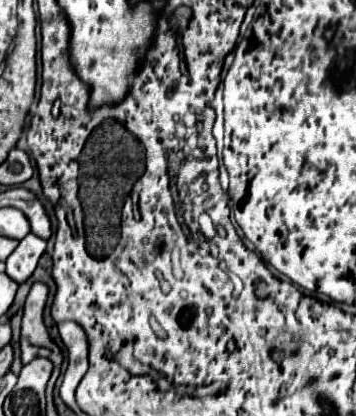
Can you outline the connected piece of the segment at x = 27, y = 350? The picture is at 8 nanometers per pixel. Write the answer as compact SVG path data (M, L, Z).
M42 282L32 284L30 294L24 302L24 316L22 316L22 328L20 328L20 360L22 364L28 364L34 358L50 358L54 360L54 372L60 372L62 364L62 352L60 348L50 340L46 326L42 322L42 310L48 298L48 286Z

